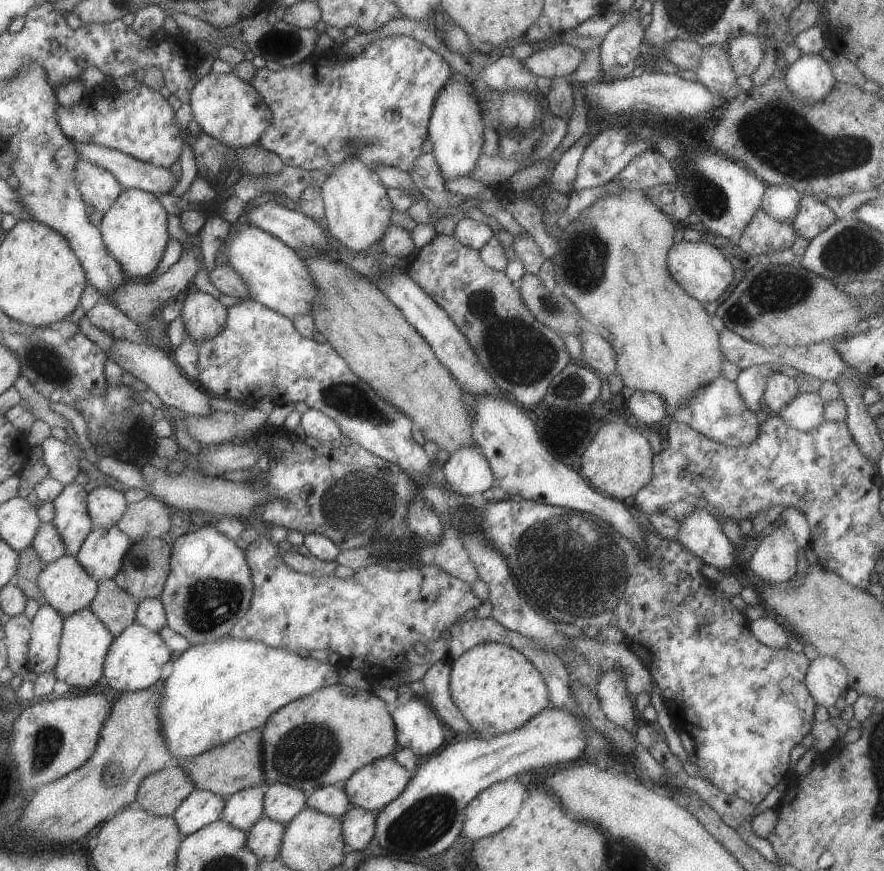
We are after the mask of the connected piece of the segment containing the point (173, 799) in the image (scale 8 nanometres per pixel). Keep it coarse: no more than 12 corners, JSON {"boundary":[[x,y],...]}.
{"boundary":[[183,766],[139,782],[135,806],[173,818],[195,790]]}

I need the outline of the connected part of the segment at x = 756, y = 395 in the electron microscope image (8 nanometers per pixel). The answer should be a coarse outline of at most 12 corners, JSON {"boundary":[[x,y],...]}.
{"boundary":[[773,366],[741,370],[733,380],[743,406],[763,406],[765,378]]}

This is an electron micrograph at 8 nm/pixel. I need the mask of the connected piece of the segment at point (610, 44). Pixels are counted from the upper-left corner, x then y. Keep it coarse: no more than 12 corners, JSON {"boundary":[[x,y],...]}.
{"boundary":[[639,8],[601,40],[607,82],[631,78],[645,38]]}

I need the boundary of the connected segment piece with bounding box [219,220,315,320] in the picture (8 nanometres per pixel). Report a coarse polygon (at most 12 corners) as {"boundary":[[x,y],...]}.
{"boundary":[[229,224],[219,254],[249,300],[289,320],[315,288],[297,252]]}

